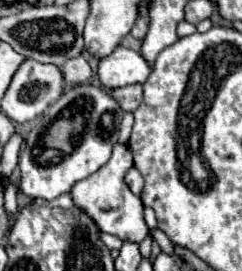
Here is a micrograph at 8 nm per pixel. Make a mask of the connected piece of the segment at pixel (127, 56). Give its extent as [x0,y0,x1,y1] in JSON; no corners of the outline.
[98,47,150,89]

